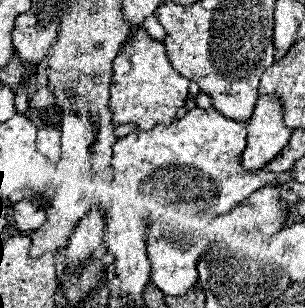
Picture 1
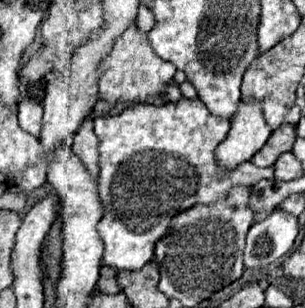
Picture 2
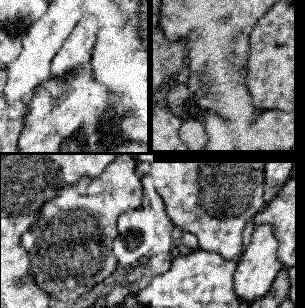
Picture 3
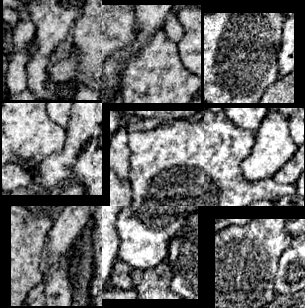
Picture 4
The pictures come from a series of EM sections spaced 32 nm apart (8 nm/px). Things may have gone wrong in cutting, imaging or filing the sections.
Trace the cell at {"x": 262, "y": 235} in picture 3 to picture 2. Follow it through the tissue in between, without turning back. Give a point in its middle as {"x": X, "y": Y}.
{"x": 247, "y": 136}

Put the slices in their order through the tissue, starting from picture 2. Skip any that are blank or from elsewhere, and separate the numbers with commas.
2, 4, 1, 3

